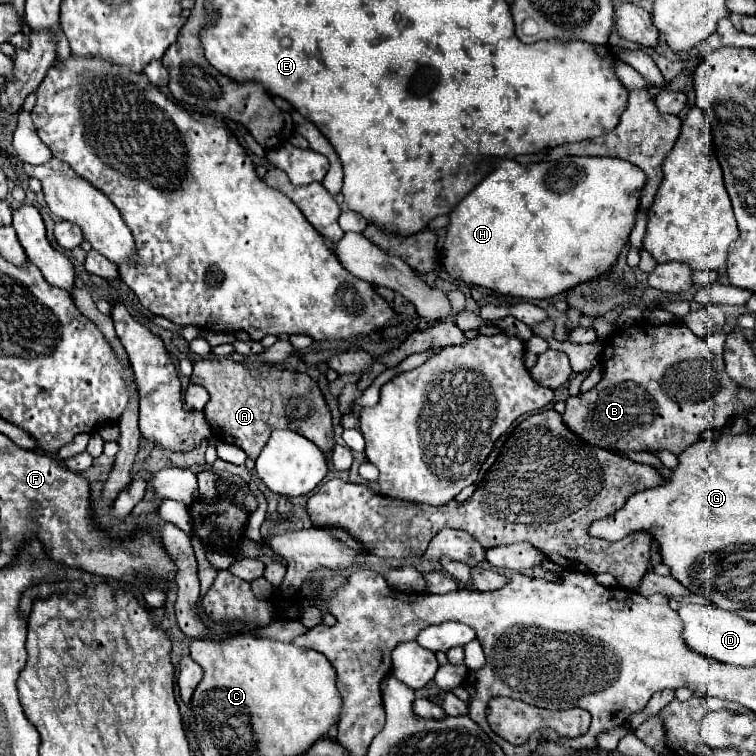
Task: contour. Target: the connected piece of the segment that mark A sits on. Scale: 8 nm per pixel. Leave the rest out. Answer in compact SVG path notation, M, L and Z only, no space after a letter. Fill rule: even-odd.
M199 359L197 363L193 363L193 375L189 381L205 387L209 393L209 401L203 413L211 427L213 437L223 443L241 447L251 459L255 459L261 453L271 431L279 427L305 435L305 439L315 443L325 455L329 455L329 451L335 445L329 407L325 403L325 397L317 381L313 381L307 373L295 373L275 365L247 367L233 359L223 359L223 361ZM293 397L309 399L307 413L303 413L299 407L293 405L293 401L289 401Z

